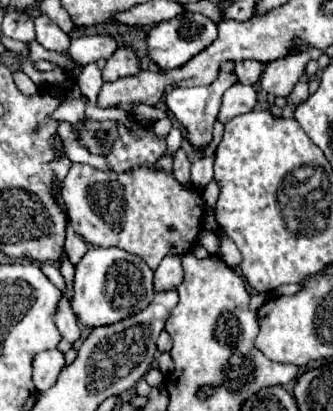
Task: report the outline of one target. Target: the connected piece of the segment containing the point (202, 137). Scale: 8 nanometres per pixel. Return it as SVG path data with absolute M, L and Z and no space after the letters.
M218 73L218 79L212 85L206 87L188 87L188 89L174 89L172 93L166 95L166 109L168 113L178 121L180 127L186 129L186 137L192 147L204 149L212 141L212 125L218 117L220 105L222 105L222 95L226 89L230 89L234 83L238 83L236 73Z

